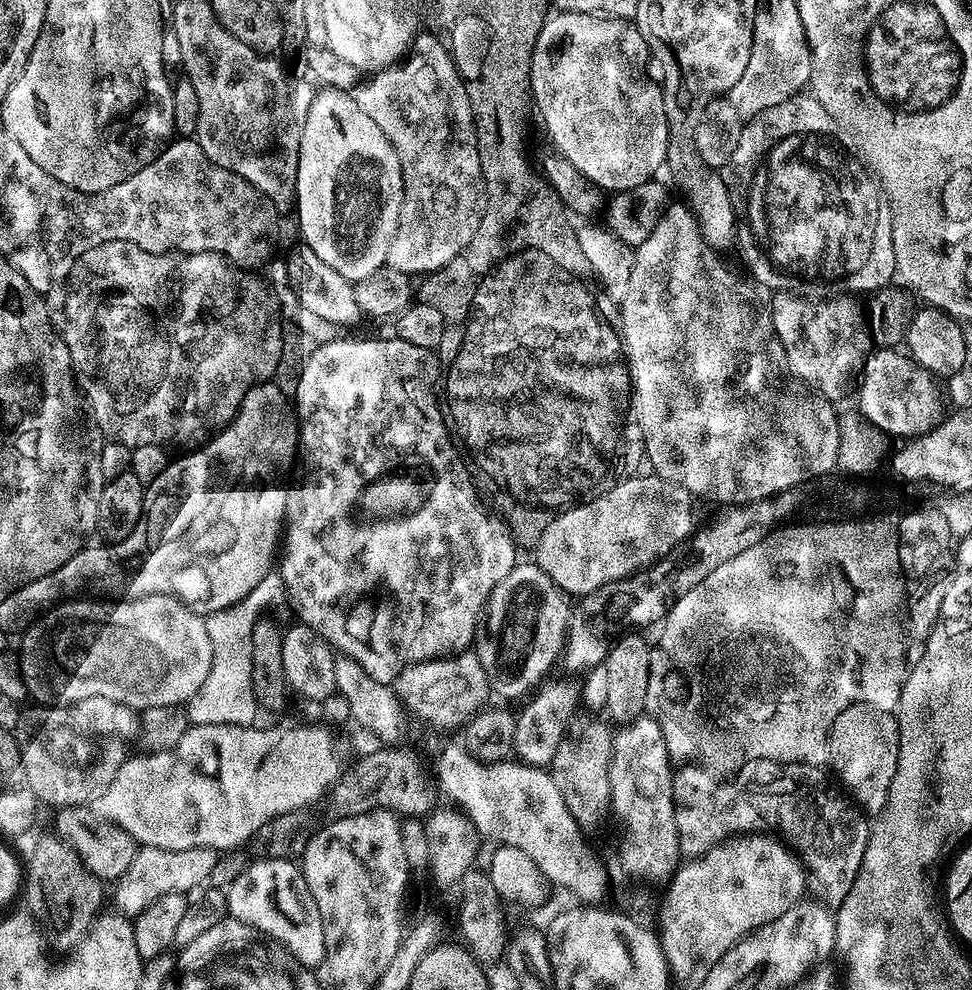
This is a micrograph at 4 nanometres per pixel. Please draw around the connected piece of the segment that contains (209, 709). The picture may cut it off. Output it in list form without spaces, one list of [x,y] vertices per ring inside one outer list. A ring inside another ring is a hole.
[[[273,570],[266,578],[262,578],[262,582],[258,582],[258,586],[254,586],[254,590],[250,590],[250,594],[246,594],[246,598],[242,598],[234,606],[204,616],[212,661],[210,672],[206,674],[206,682],[202,682],[198,694],[194,694],[186,705],[188,719],[192,724],[251,725],[255,721],[252,719],[258,713],[258,705],[252,689],[251,632],[261,619],[260,611],[275,596],[284,595],[284,580],[279,571]]]

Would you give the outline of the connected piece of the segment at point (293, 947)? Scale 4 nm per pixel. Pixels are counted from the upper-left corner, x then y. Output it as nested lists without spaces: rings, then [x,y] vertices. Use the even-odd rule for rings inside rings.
[[[259,858],[253,859],[251,861],[253,864],[249,866],[245,872],[240,872],[232,880],[232,885],[227,886],[227,915],[231,919],[242,922],[243,924],[248,924],[252,928],[258,929],[263,932],[267,939],[277,943],[281,948],[285,949],[289,956],[295,958],[303,967],[309,970],[316,970],[325,963],[324,959],[324,931],[322,930],[322,914],[318,914],[318,906],[314,902],[314,894],[310,894],[310,890],[306,886],[306,878],[304,877],[301,865],[299,863],[293,862],[292,860],[262,860]]]

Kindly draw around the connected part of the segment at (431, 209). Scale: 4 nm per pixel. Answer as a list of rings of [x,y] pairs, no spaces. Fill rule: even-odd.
[[[431,34],[417,35],[403,62],[375,73],[369,80],[369,84],[361,83],[354,95],[360,109],[386,134],[398,154],[404,183],[400,223],[412,231],[397,231],[388,248],[386,264],[396,274],[427,274],[446,266],[460,253],[480,224],[476,184],[481,174],[470,98],[450,54]],[[455,204],[456,232],[452,229]],[[436,227],[444,233],[437,238],[436,248],[428,248],[432,236],[424,231]]]

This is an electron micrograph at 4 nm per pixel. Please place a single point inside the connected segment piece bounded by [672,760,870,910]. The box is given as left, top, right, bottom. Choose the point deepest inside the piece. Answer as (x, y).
(827, 833)

